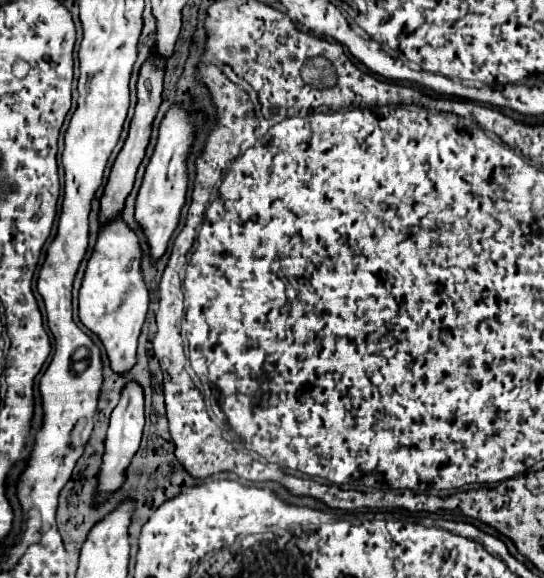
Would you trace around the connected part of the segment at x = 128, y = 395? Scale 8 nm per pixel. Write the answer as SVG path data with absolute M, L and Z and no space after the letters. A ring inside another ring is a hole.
M130 380L126 382L126 386L122 388L120 394L120 402L112 412L110 418L110 426L108 426L108 436L106 436L106 452L104 452L104 462L100 468L100 488L98 488L98 502L104 500L106 494L110 494L112 490L116 490L122 484L124 478L124 470L130 464L132 456L136 454L138 446L140 446L140 438L142 438L142 428L144 428L144 388Z

